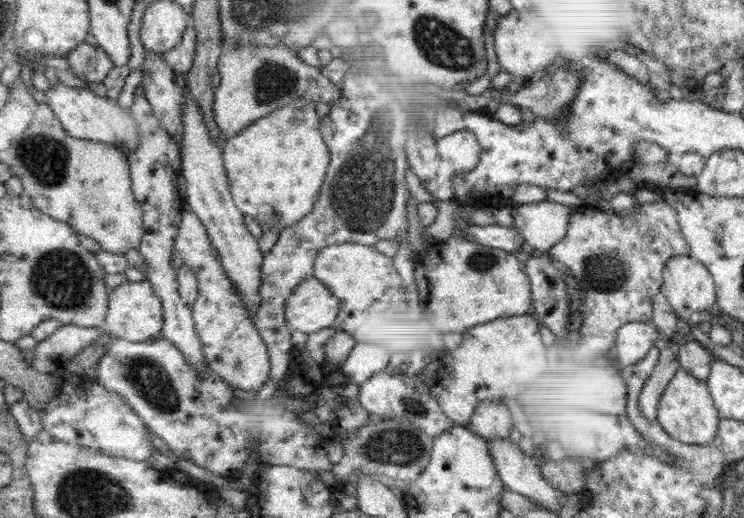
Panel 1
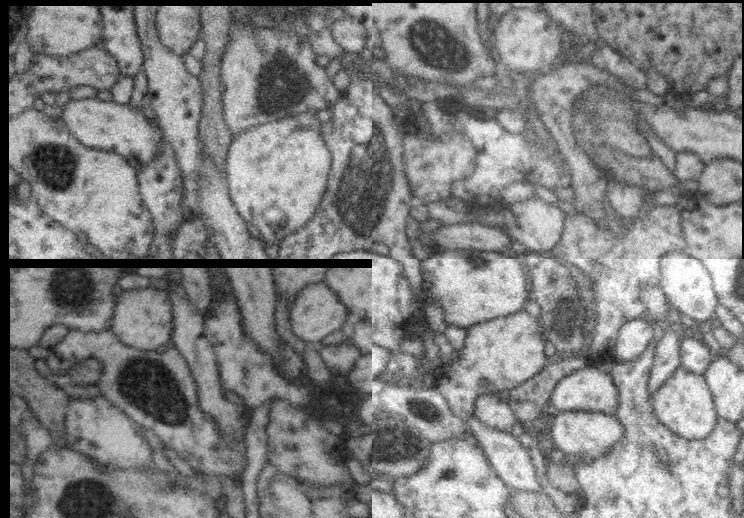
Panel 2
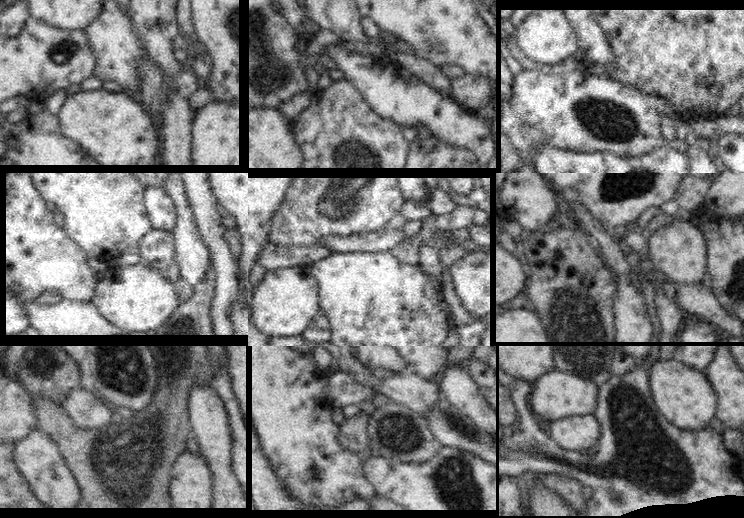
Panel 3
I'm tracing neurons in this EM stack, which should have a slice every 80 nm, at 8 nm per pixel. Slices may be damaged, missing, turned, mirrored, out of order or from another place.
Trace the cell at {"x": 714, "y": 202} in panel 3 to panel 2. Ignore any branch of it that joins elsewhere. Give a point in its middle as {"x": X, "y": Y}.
{"x": 724, "y": 182}

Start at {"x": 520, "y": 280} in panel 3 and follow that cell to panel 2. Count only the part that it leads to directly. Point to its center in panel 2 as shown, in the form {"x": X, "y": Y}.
{"x": 474, "y": 285}

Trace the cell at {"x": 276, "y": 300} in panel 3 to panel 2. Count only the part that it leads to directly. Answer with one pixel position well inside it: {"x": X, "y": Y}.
{"x": 318, "y": 313}

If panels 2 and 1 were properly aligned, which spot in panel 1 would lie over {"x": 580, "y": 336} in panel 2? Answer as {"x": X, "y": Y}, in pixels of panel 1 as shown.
{"x": 580, "y": 337}

